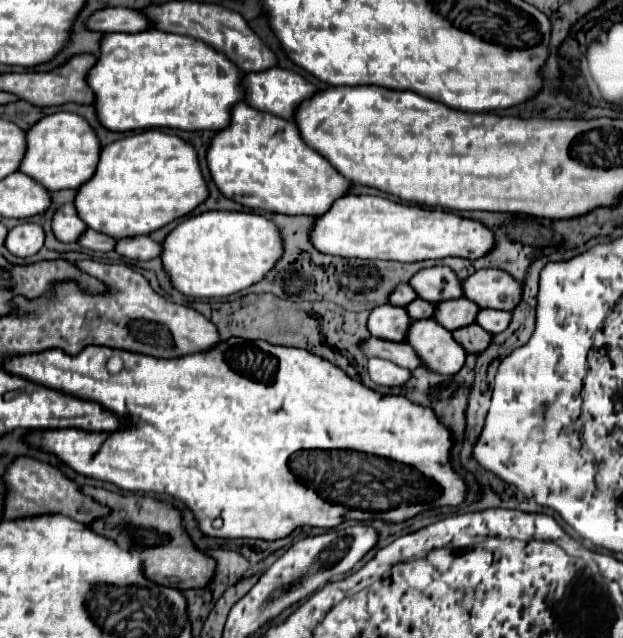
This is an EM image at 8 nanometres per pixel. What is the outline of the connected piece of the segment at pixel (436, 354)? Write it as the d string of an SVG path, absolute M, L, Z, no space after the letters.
M420 319L420 321L412 321L406 333L406 343L412 345L412 349L416 349L416 353L420 353L420 361L424 361L424 369L432 369L432 373L456 373L466 359L466 351L454 341L452 333L448 329L444 329L440 323L436 323L434 319Z

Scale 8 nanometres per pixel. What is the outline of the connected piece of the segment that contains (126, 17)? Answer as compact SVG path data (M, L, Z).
M106 7L106 9L94 11L86 19L86 27L90 31L100 31L100 33L112 33L112 31L138 33L138 31L148 29L148 19L136 9Z

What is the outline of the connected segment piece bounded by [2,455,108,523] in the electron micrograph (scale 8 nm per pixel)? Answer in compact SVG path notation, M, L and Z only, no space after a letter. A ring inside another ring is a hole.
M26 455L16 457L8 465L2 481L8 487L8 493L4 499L4 511L2 511L4 519L32 517L32 515L44 515L44 513L62 513L74 521L90 523L92 519L108 513L108 507L104 507L104 505L96 503L92 497L80 493L80 487L74 481L66 479L56 467L36 461L32 457L26 457Z

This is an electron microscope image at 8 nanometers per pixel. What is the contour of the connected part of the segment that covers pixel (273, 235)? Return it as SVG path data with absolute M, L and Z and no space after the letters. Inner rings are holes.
M204 211L182 219L162 241L162 265L174 289L190 297L226 297L260 281L280 259L282 243L272 221L248 211Z

